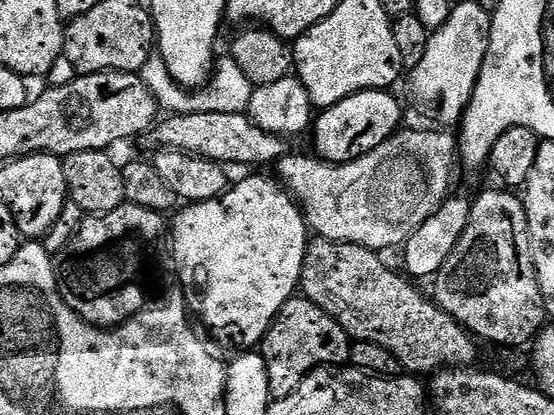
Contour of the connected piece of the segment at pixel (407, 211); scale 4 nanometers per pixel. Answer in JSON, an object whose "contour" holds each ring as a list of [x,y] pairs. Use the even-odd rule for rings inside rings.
{"contour":[[[435,127],[427,128],[431,129],[404,128],[402,131],[396,131],[392,137],[385,139],[385,143],[381,143],[381,147],[377,147],[373,151],[369,151],[369,155],[361,155],[361,159],[350,161],[344,165],[332,165],[331,162],[324,161],[315,155],[310,155],[311,157],[294,157],[294,155],[282,157],[280,161],[277,162],[277,170],[279,169],[279,174],[277,174],[278,180],[286,186],[291,196],[295,198],[299,208],[303,211],[303,216],[307,219],[310,232],[314,234],[316,238],[340,241],[343,244],[359,244],[363,245],[365,248],[376,251],[391,249],[394,245],[399,245],[399,247],[406,246],[407,240],[409,240],[412,235],[415,234],[415,232],[419,230],[420,227],[426,223],[428,219],[430,219],[430,217],[432,217],[432,215],[434,215],[452,196],[451,184],[455,181],[455,161],[457,165],[456,138],[452,136],[452,134],[451,137],[447,134],[450,132],[440,131]]]}

